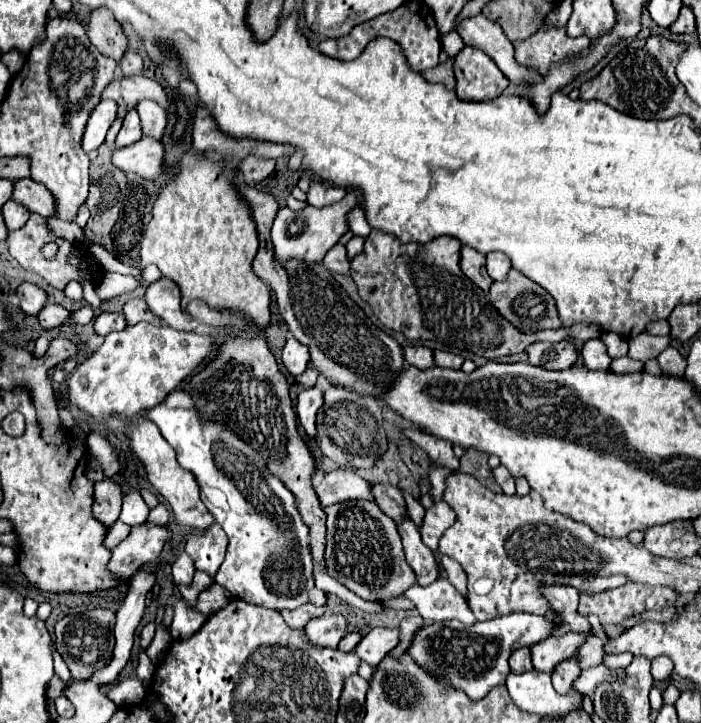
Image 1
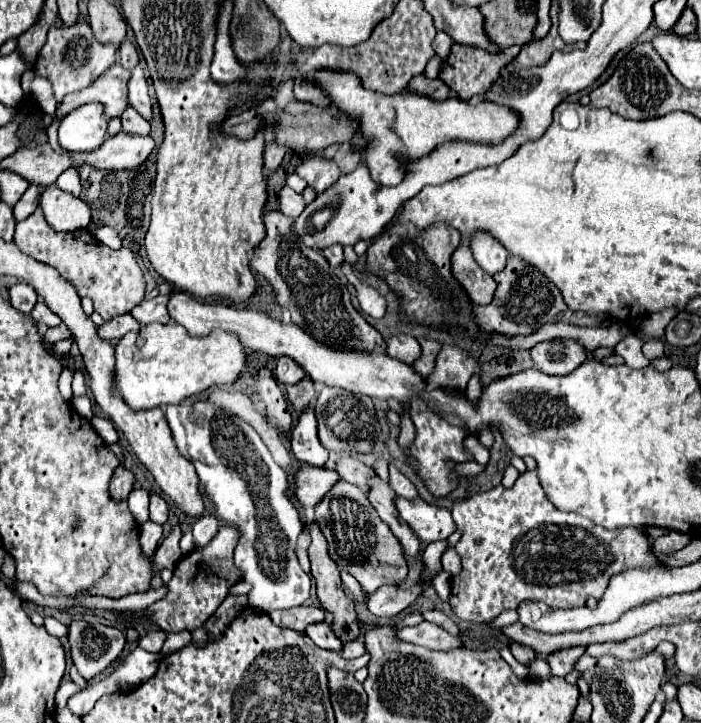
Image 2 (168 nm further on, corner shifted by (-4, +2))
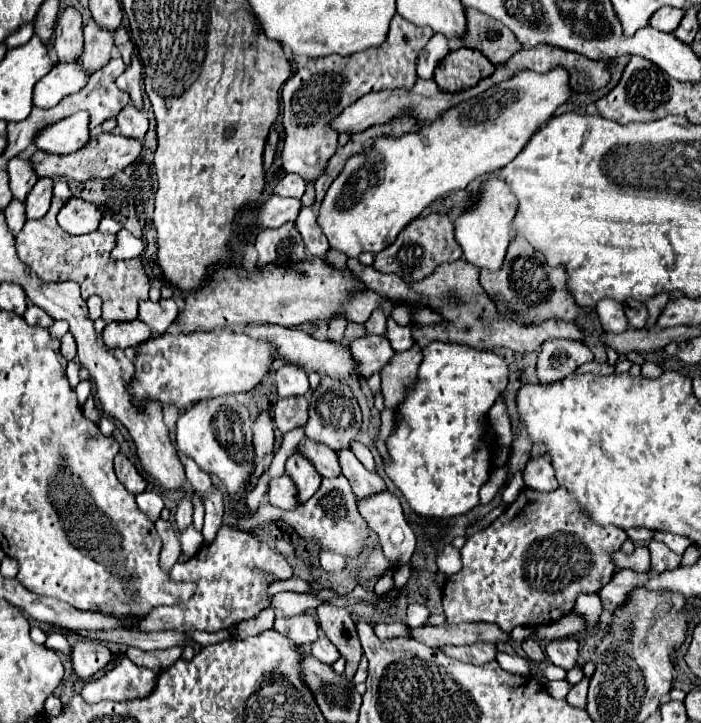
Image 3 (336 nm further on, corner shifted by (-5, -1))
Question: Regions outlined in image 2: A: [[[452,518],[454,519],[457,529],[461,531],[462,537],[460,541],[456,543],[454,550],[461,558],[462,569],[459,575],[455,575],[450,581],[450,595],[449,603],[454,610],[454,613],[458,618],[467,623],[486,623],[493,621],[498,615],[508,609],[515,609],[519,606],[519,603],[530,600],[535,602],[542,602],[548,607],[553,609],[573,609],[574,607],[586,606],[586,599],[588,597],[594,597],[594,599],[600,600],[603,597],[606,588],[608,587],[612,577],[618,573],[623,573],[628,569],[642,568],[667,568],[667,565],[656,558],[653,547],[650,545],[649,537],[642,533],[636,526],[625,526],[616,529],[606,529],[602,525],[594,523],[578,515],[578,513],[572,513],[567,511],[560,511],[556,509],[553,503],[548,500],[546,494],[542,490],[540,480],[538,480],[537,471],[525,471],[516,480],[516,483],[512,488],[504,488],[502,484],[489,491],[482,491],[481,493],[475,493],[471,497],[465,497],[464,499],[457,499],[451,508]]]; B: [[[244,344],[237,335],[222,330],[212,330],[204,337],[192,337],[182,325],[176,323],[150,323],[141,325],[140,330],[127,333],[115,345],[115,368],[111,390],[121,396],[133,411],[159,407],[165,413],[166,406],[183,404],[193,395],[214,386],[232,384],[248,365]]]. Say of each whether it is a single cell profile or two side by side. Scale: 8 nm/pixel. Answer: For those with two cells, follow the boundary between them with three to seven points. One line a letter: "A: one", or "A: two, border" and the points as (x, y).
A: one
B: one

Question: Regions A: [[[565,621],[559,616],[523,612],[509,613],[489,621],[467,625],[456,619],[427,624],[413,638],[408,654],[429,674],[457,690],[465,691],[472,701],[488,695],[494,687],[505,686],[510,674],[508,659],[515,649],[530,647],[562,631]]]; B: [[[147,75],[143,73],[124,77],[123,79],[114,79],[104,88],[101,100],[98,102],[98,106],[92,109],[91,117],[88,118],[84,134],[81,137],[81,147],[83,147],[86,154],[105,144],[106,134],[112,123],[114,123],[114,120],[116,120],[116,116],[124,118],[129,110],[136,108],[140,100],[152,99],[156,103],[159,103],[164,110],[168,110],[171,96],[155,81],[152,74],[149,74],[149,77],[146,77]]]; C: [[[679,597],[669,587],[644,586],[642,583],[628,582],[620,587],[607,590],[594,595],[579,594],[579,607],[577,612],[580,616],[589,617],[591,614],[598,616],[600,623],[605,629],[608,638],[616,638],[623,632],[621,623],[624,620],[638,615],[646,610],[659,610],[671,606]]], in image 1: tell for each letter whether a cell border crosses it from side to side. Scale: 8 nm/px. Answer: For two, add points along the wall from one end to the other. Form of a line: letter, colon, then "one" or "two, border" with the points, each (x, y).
A: one
B: two, border (101, 100), (110, 98), (116, 104), (117, 115)
C: one

